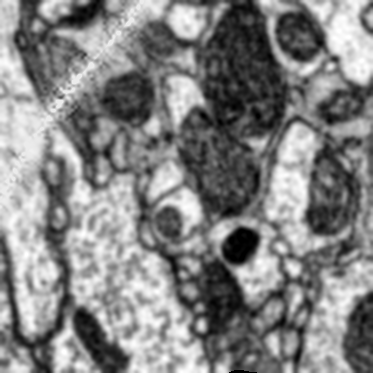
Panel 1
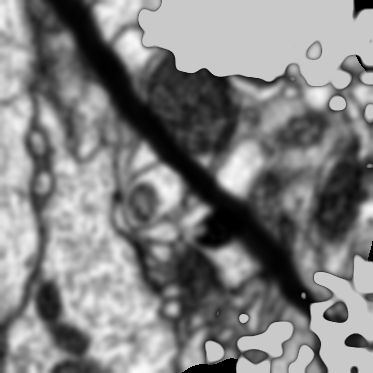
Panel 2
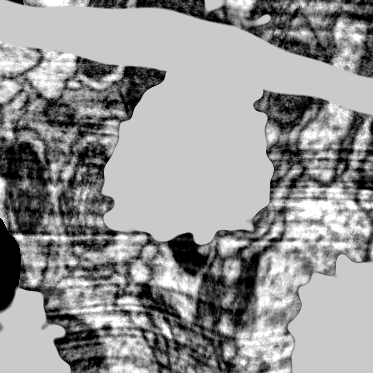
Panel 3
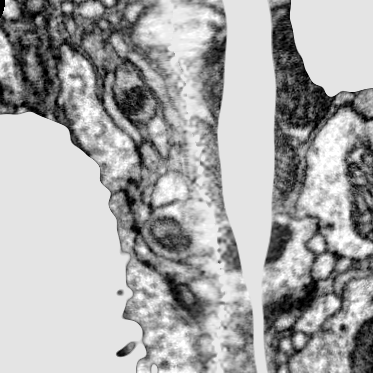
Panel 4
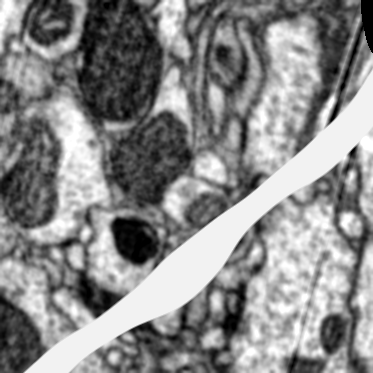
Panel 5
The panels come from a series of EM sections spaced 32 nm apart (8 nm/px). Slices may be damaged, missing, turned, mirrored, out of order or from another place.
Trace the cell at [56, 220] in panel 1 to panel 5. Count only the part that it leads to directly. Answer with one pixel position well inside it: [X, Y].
[351, 224]

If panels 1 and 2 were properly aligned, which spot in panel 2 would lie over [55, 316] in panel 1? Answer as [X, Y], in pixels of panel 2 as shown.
[20, 291]

